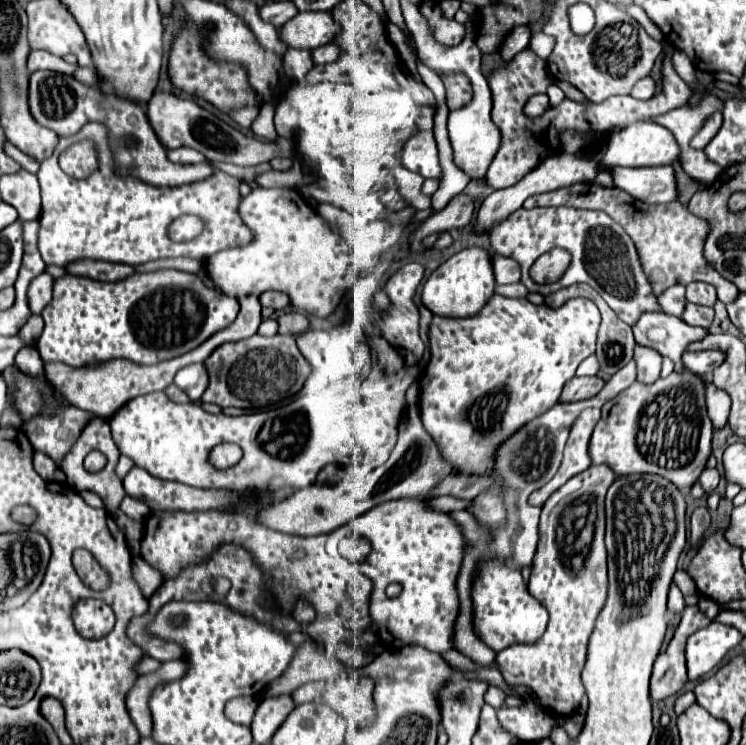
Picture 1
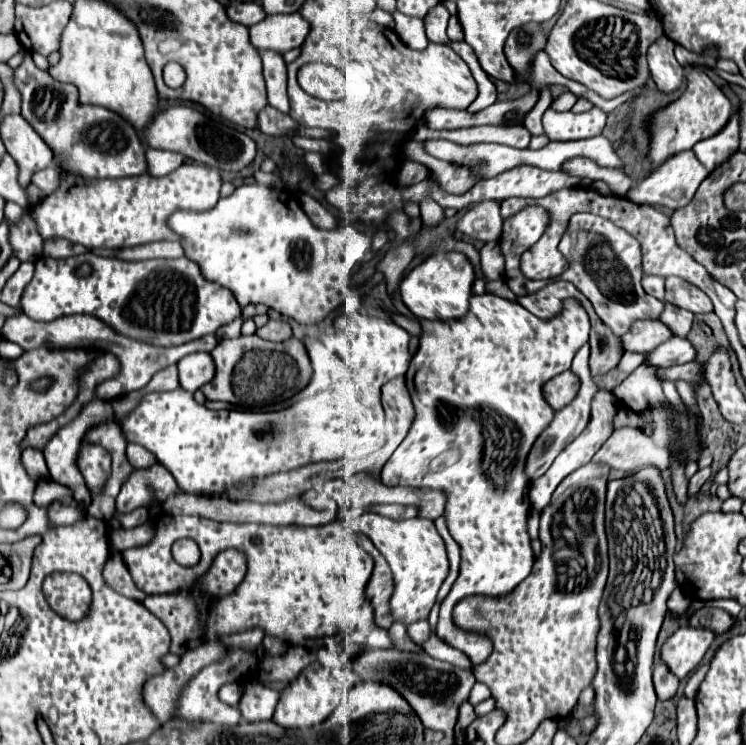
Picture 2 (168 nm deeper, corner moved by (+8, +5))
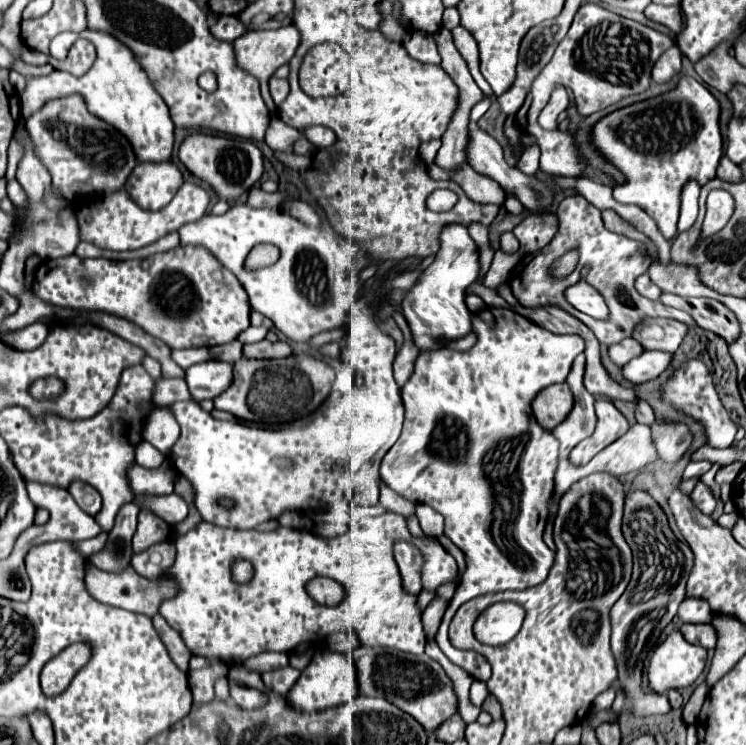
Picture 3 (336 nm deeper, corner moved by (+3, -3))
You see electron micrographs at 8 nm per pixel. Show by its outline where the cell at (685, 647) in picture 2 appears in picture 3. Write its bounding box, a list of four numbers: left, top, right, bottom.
[649,631,707,693]

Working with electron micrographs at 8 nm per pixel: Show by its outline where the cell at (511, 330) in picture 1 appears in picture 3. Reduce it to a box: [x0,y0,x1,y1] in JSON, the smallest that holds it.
[381,307,585,681]

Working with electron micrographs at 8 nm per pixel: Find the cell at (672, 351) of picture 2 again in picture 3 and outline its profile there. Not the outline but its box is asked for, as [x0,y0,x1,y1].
[623,351,673,383]

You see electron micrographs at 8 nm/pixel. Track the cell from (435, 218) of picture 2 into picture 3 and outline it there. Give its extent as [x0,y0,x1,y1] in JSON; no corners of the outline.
[401,223,479,351]

